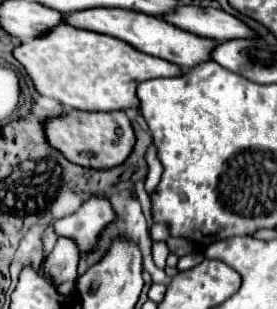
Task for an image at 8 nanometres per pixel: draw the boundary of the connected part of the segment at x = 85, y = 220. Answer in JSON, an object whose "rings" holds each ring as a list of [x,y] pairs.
{"rings":[[[91,196],[73,214],[55,220],[53,228],[59,236],[69,236],[79,244],[81,252],[93,250],[101,230],[115,218],[115,212],[105,198]]]}

